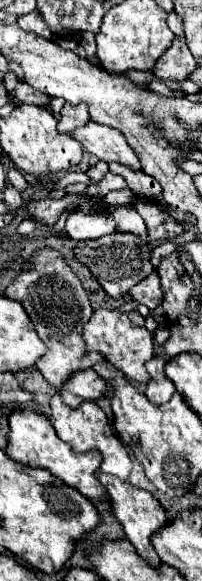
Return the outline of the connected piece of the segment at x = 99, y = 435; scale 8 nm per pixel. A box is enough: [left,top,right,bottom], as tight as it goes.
[52,394,132,480]

